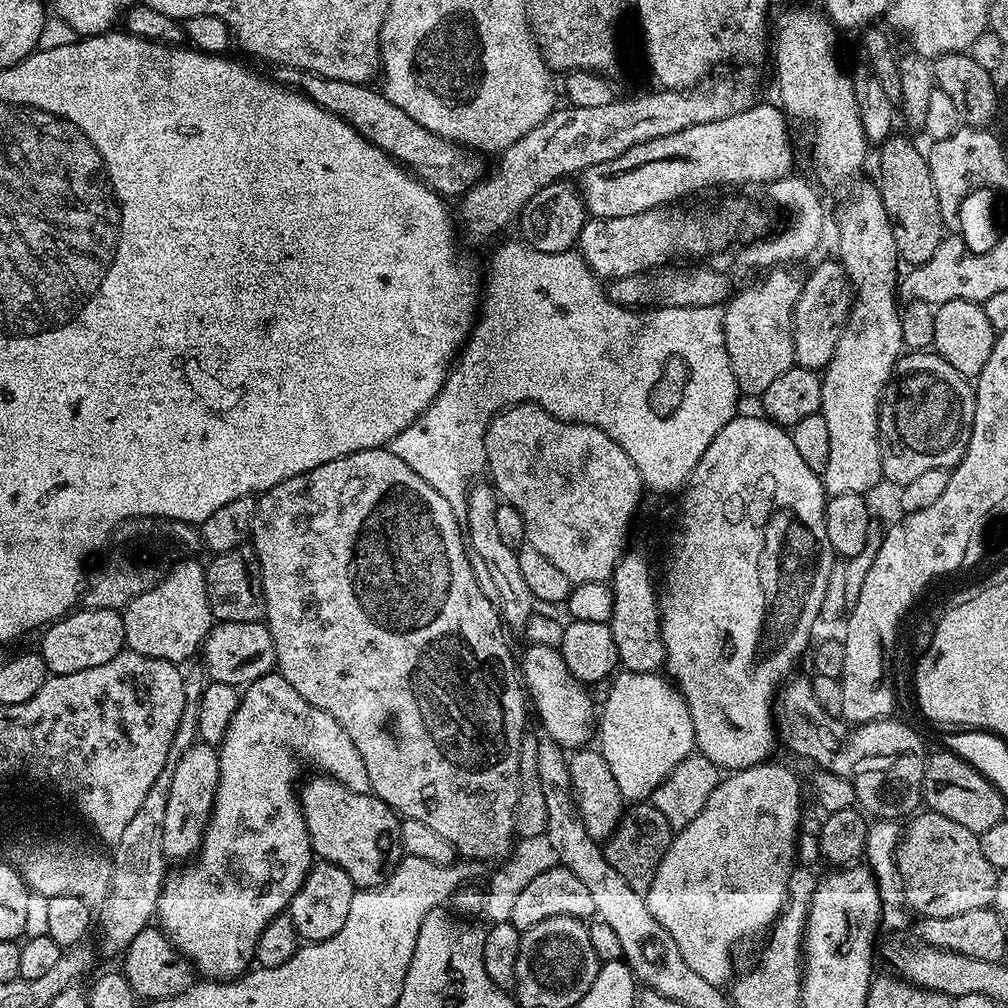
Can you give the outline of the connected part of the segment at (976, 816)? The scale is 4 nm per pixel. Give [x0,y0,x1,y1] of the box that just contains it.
[923,750,1006,834]

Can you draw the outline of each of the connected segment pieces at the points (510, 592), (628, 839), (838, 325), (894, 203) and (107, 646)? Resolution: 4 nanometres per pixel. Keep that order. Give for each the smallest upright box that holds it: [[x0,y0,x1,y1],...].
[[466,483,538,629],[603,802,674,897],[792,259,853,370],[878,134,946,266],[38,608,125,676]]

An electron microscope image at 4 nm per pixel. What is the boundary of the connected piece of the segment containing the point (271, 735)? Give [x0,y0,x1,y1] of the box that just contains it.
[156,670,370,981]

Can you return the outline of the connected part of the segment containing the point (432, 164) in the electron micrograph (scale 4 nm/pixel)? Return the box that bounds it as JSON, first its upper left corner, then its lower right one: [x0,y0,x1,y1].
[275,67,485,197]

